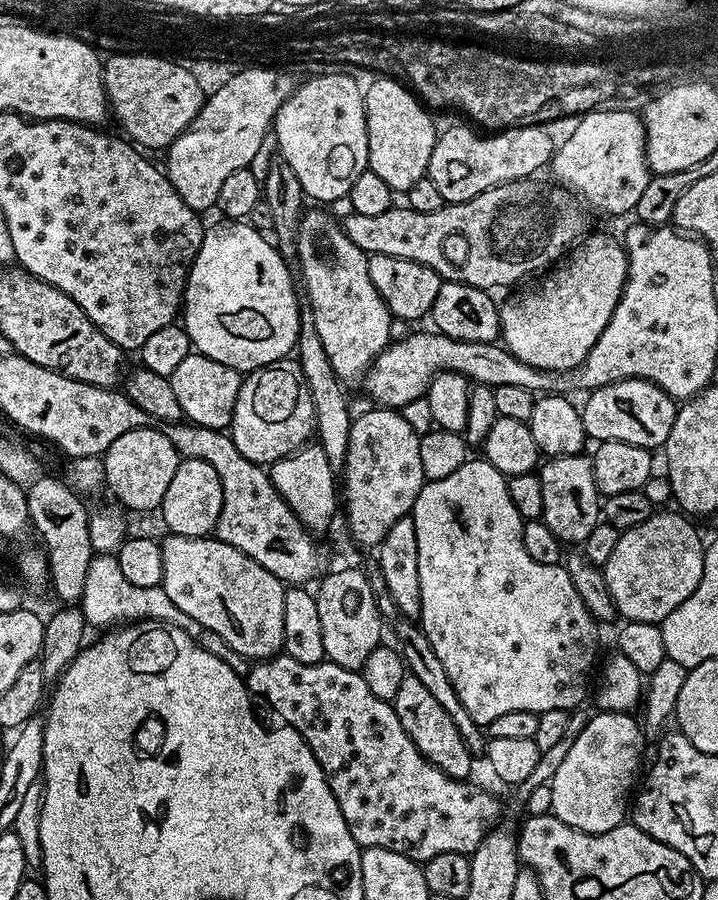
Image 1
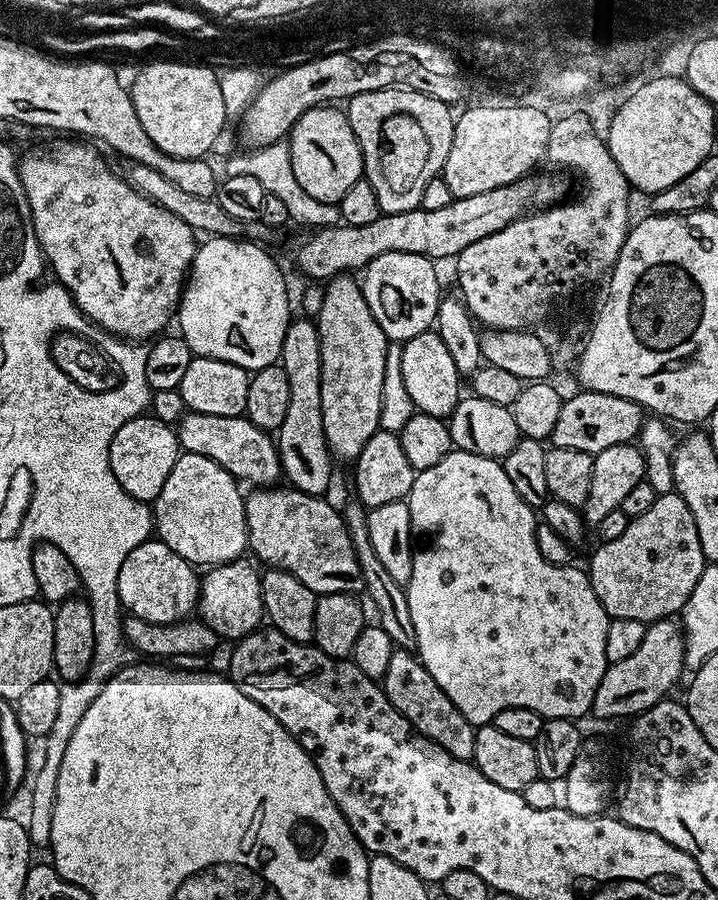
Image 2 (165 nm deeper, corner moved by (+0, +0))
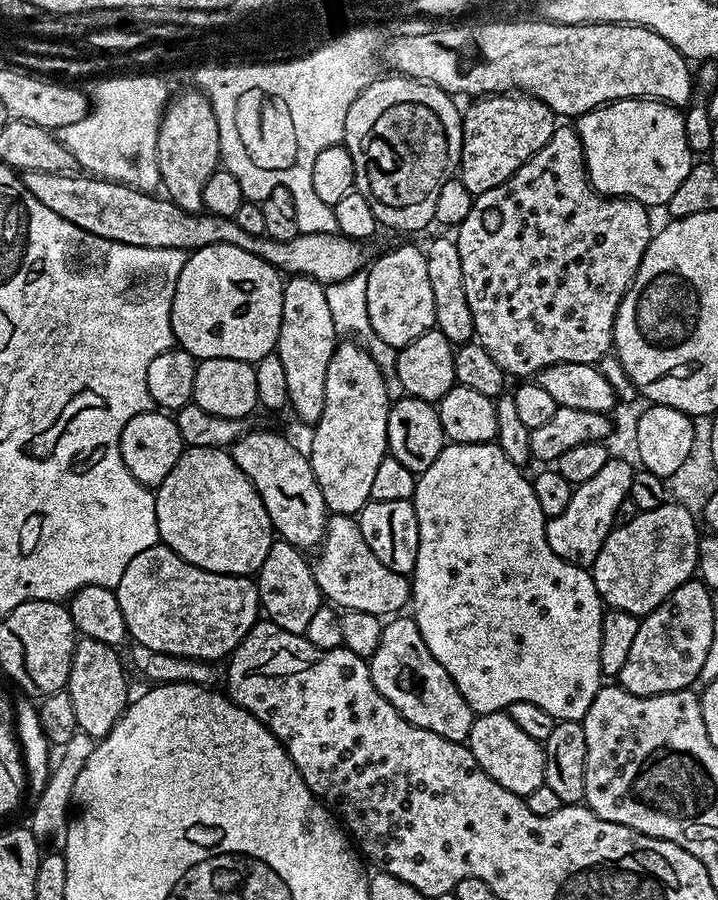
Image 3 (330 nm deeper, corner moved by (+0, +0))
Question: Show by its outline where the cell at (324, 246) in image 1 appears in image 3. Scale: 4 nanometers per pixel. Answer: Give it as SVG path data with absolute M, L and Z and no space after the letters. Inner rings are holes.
M352 338L337 343L330 366L326 366L326 406L322 406L322 418L311 429L312 469L329 513L352 516L372 499L370 486L374 474L382 458L389 455L386 438L389 407L382 370L378 370L367 348Z

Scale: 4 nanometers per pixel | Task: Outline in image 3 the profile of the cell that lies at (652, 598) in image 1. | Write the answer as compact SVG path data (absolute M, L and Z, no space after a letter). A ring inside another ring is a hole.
M669 502L654 510L637 511L634 518L625 524L616 524L612 533L602 542L602 550L598 550L598 558L594 558L591 566L592 581L598 590L600 599L609 609L626 614L634 614L641 618L652 611L680 586L697 575L698 554L700 553L701 529L696 529L697 517L682 504Z

